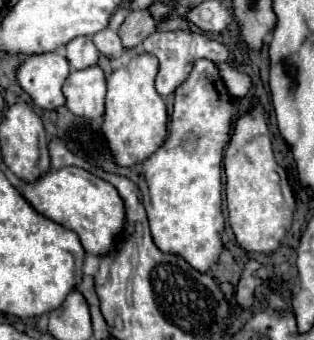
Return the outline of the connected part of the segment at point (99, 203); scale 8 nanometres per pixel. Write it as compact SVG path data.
M80 167L48 171L36 183L24 183L20 191L38 213L74 231L80 237L86 255L98 257L102 251L110 251L114 239L118 239L118 231L122 231L122 211L126 211L126 207L122 207L122 197L110 183Z

